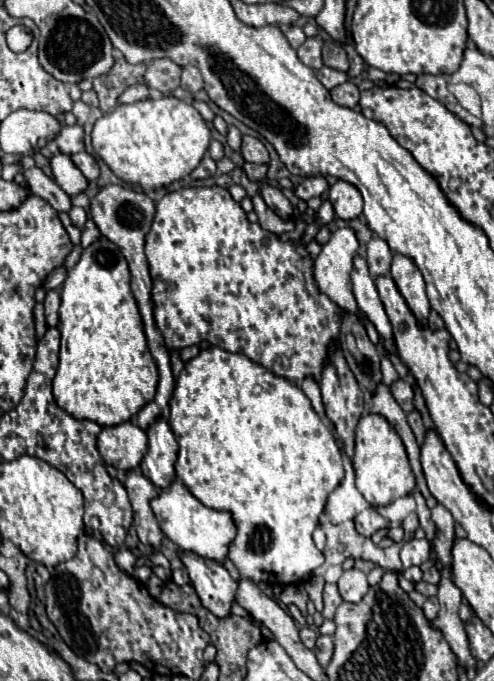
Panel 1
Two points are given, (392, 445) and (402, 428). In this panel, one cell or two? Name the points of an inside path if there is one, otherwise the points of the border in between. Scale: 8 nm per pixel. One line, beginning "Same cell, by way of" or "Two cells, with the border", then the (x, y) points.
Two cells, with the border (372, 413), (384, 416), (400, 435), (412, 472), (415, 474), (416, 490)

